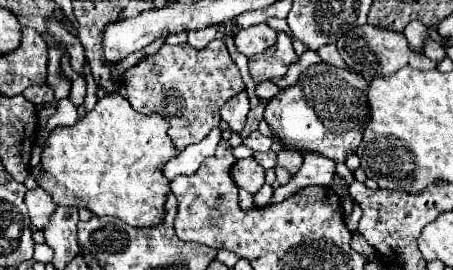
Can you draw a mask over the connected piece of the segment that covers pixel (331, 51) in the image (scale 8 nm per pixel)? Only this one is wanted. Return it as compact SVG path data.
M329 43L320 47L317 53L324 63L338 68L350 69L339 55L336 43Z

